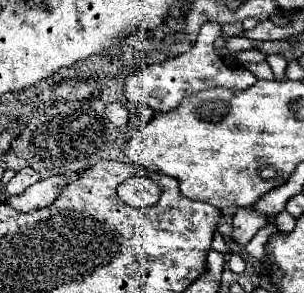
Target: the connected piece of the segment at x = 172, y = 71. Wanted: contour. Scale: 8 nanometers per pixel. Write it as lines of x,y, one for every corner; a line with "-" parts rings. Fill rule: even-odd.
200,31
196,45
174,57
174,59
166,59
158,65
150,65
144,69
138,69
136,73
132,73
130,77
126,77
126,87
124,87
124,95
128,97
130,103
134,105
150,105
154,111
170,111
174,109
182,97
192,97
198,91
210,89
210,87
230,87
230,89
246,89
250,85
254,85
258,79
252,71
248,71
246,67
230,67
224,63
222,57
212,55
212,37
208,37
210,31

